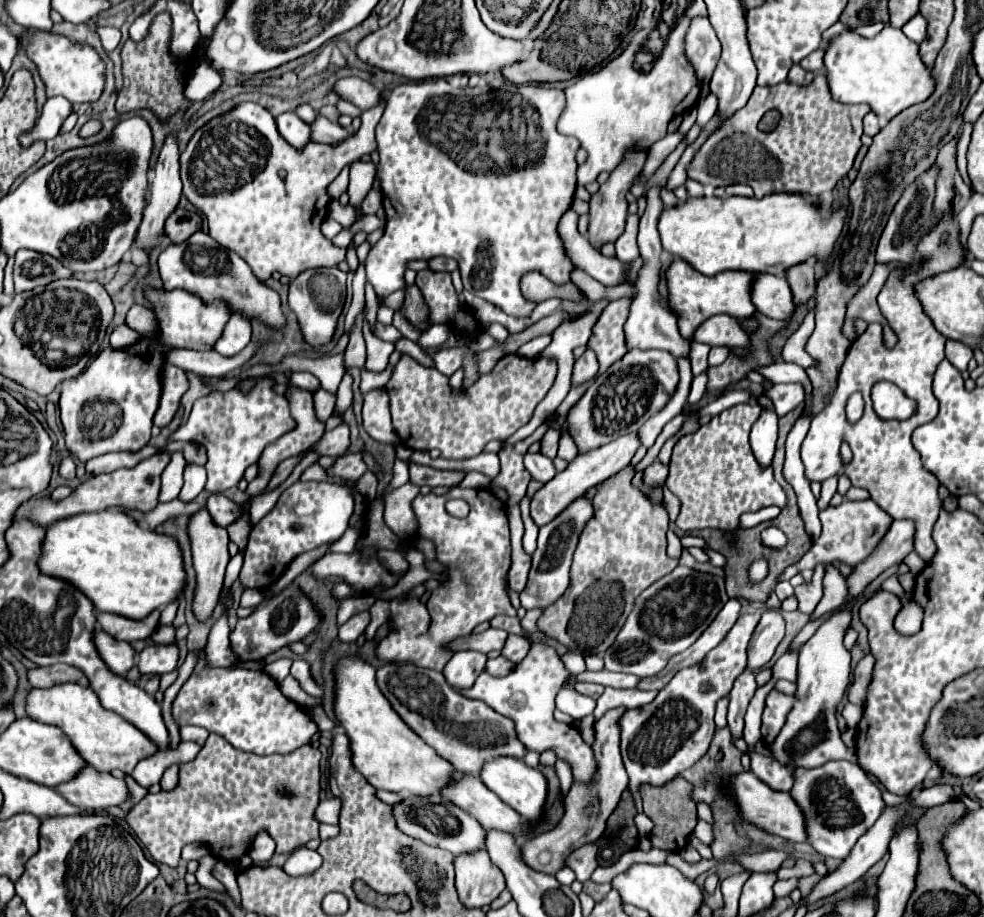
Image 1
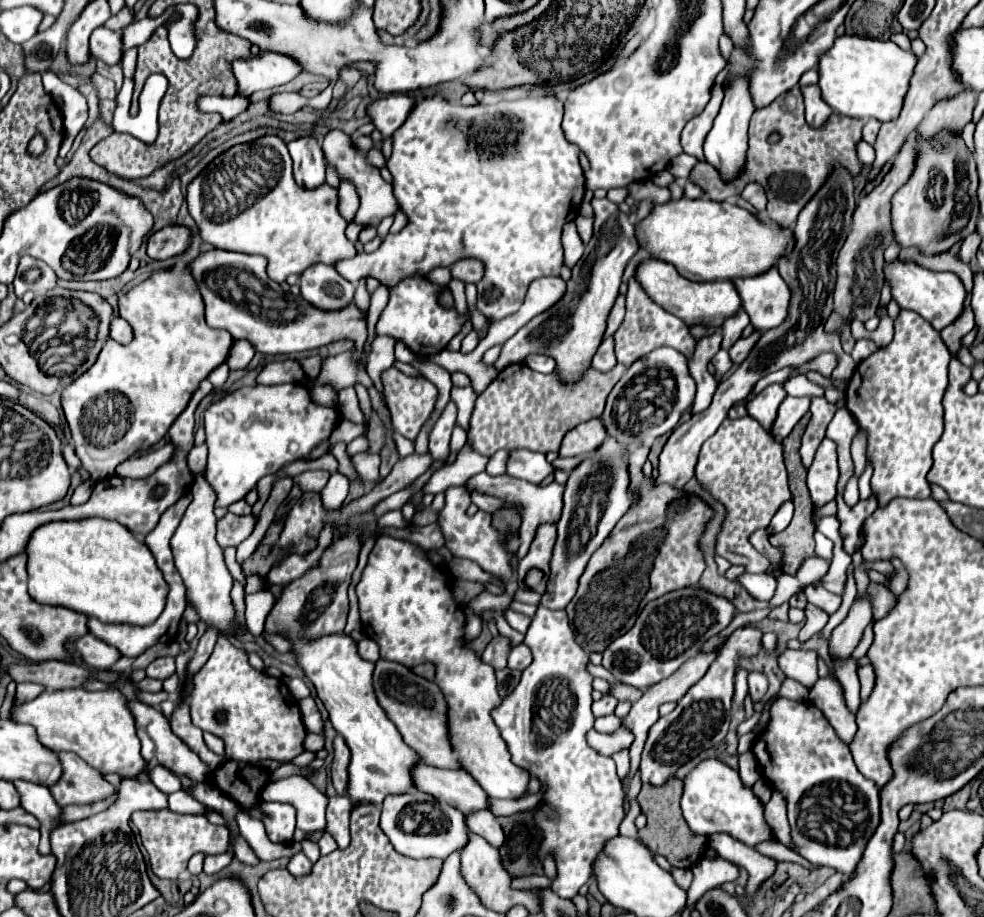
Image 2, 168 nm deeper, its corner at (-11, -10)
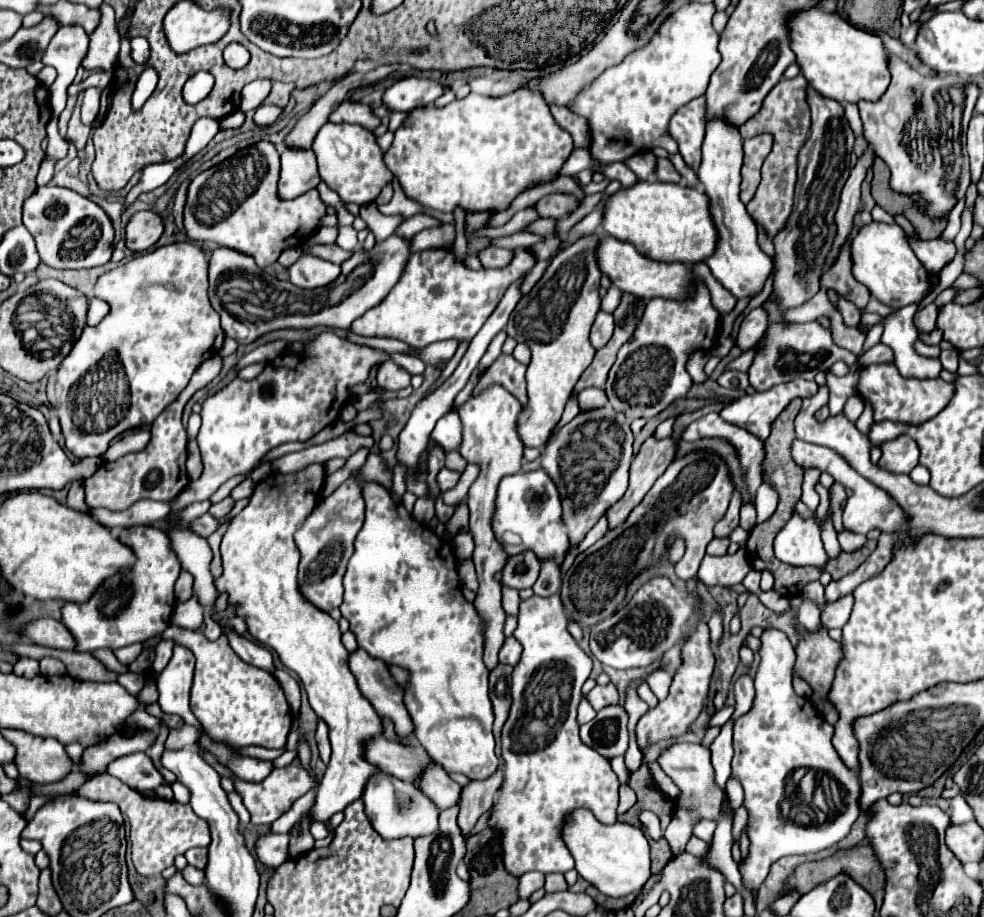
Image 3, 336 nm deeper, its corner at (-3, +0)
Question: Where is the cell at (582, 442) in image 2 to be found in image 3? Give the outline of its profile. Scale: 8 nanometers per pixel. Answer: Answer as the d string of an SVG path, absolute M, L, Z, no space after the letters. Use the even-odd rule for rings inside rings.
M586 388L580 392L578 398L580 404L580 412L582 410L594 410L594 408L602 408L606 404L606 394L602 388Z

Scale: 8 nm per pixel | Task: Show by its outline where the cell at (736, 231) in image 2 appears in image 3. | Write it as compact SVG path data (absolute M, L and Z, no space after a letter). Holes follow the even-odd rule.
M640 180L632 188L622 188L606 200L602 228L614 238L634 244L648 258L662 262L706 262L718 246L718 228L710 218L710 200L702 190L680 184Z

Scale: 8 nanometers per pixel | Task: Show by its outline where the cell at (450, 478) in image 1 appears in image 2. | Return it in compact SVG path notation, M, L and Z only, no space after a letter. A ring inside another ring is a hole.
M486 472L482 474L476 474L472 480L468 480L466 488L476 488L484 494L490 494L490 496L496 496L496 498L502 498L504 502L508 504L514 504L520 508L520 516L522 516L522 526L518 530L518 538L520 538L520 548L518 548L518 558L524 558L534 536L536 536L536 530L540 524L556 524L560 520L560 514L562 514L562 492L564 492L564 486L552 482L548 486L538 486L538 484L530 484L526 480L520 480L520 478L510 478L506 474L502 476L488 476Z

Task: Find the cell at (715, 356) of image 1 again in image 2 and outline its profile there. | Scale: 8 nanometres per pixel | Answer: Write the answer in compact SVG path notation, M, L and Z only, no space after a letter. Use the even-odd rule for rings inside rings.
M754 330L748 338L736 340L734 346L730 348L730 358L732 358L732 362L734 362L734 364L742 364L742 362L748 358L750 350L754 348L754 344L758 342L760 336L762 336L762 332L760 332L760 330Z

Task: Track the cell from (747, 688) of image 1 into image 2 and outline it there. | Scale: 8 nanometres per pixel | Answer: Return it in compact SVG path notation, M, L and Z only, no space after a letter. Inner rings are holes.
M750 672L750 676L748 676L748 686L750 686L750 696L752 696L752 700L754 700L754 702L760 700L760 698L766 694L766 690L768 690L768 678L766 678L766 674L764 674L764 672Z

